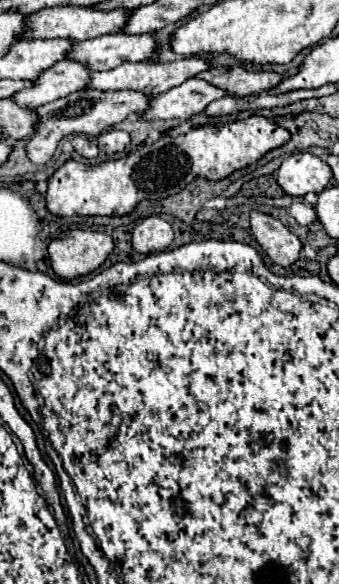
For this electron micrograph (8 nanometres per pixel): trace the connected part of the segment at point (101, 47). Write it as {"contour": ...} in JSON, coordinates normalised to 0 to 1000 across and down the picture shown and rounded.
{"contour":[[[327,57],[221,74],[192,101],[251,108],[268,122],[316,122],[375,104],[434,104],[451,87],[457,67],[440,57],[398,63],[375,63],[369,57]]]}

